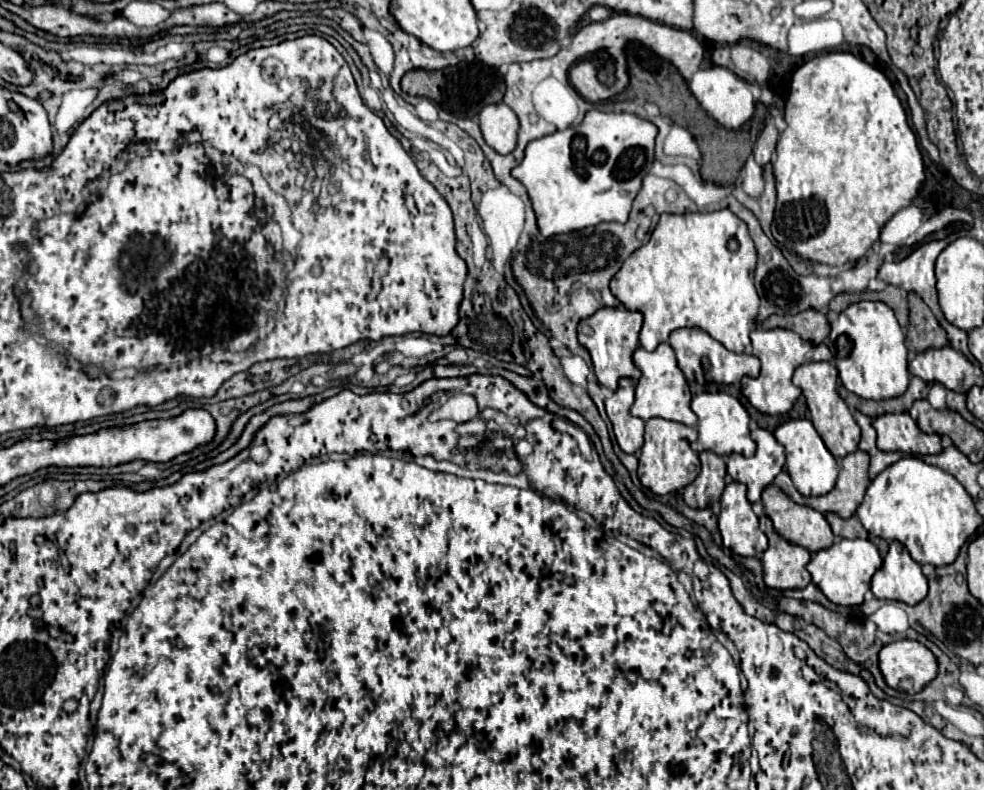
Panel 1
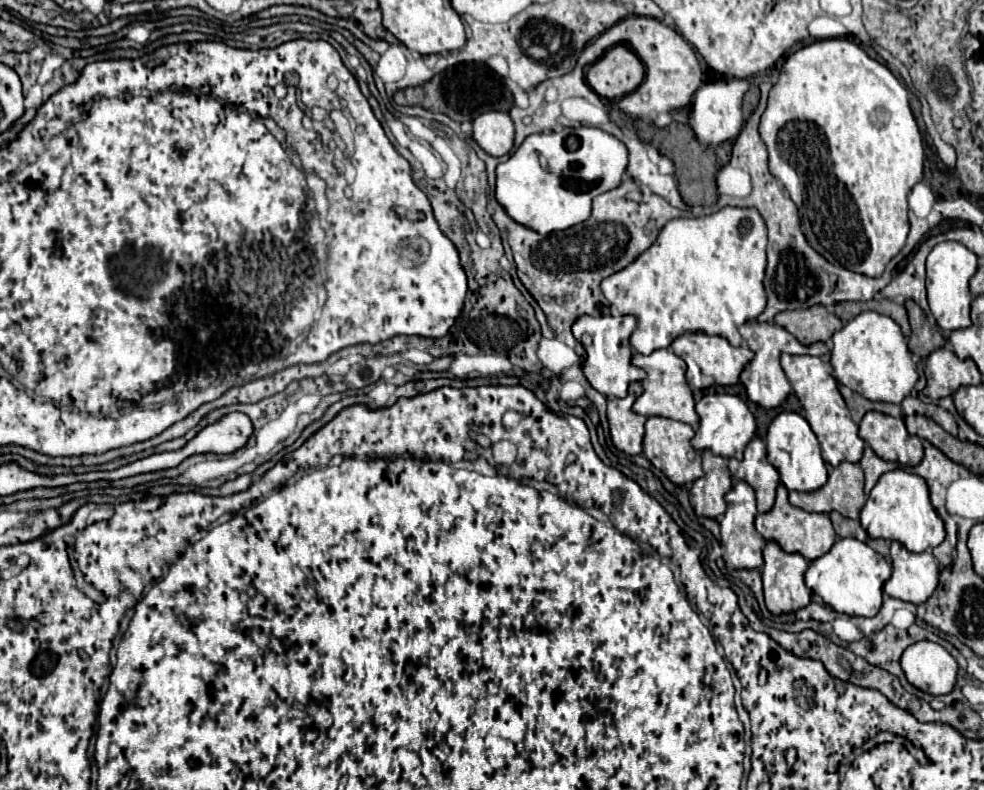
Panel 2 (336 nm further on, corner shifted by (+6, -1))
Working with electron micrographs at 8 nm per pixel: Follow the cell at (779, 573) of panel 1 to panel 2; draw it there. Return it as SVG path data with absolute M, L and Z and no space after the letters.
M767 542L763 548L765 564L761 568L763 576L763 590L765 590L765 604L771 614L789 614L805 608L811 602L811 590L803 582L803 574L809 562L799 554L787 554L775 542Z

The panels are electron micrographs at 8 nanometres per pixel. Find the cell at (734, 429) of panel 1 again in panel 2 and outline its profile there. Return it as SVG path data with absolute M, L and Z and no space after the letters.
M711 394L711 396L703 396L697 402L697 414L699 414L701 422L699 422L699 428L691 440L693 448L695 450L711 450L713 454L723 456L723 458L741 460L747 442L755 434L755 416L747 408L747 404L739 396Z

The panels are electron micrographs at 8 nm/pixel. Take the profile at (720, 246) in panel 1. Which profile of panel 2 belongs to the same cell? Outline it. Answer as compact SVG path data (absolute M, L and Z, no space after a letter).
M725 206L715 214L703 216L703 218L677 218L671 220L663 226L663 230L659 232L659 238L655 240L655 244L645 250L635 262L631 262L627 268L611 274L609 278L605 278L601 282L601 290L605 294L605 298L609 300L611 306L615 306L621 314L633 314L637 318L637 330L631 334L631 346L639 352L639 354L651 354L653 350L659 348L667 348L677 336L687 334L687 332L703 332L703 334L715 334L715 336L723 336L727 338L731 344L741 346L743 338L739 334L739 326L745 324L747 320L755 320L767 306L767 294L763 288L763 276L765 276L765 266L767 266L767 256L765 256L765 248L767 248L767 226L763 216L755 210L755 208L733 208L733 206Z

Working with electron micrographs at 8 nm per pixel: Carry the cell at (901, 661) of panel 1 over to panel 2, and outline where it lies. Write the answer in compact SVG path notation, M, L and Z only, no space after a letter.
M917 642L903 652L903 672L915 688L939 696L949 694L957 682L957 662L955 658L935 642Z

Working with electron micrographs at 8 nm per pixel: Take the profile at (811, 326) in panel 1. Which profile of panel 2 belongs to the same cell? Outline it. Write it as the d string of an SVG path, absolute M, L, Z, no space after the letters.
M821 304L807 310L779 312L779 316L775 316L775 322L787 328L801 344L827 342L833 332L843 328L841 320Z

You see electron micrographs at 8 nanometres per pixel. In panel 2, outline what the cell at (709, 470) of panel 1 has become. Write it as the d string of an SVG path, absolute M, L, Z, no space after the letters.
M703 454L703 472L705 476L699 478L693 488L691 488L691 504L697 512L697 516L707 516L707 518L717 518L725 512L725 494L731 488L731 472L727 468L727 460L715 454Z

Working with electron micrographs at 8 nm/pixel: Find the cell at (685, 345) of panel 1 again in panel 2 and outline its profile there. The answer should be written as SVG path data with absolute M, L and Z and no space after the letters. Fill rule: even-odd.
M693 332L693 334L683 334L679 338L673 340L671 350L681 356L687 364L686 379L692 388L709 388L713 384L721 384L721 386L729 386L729 384L737 384L739 382L739 374L743 370L743 366L751 360L753 352L747 346L731 346L725 338L721 336L709 336L709 334L701 334L701 332ZM698 368L699 376L701 376L701 386L698 386Z

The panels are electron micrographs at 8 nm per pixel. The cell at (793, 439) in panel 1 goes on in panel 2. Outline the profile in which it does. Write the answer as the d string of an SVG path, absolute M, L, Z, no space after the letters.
M781 412L767 432L767 460L775 466L787 490L811 492L827 482L827 466L821 455L819 442L809 422L797 412Z

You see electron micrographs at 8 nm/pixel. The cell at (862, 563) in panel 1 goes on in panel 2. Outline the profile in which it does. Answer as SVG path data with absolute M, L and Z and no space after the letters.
M841 538L825 556L809 564L805 584L835 612L843 612L847 616L875 616L881 608L883 584L889 580L889 576L891 566L879 552L857 538Z

